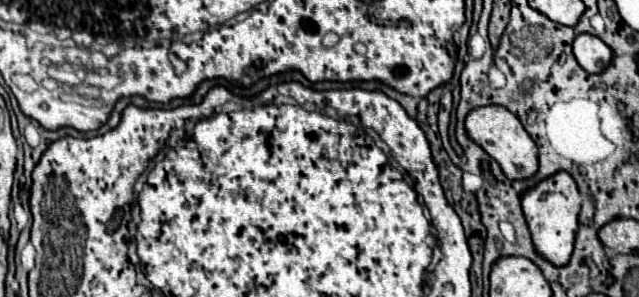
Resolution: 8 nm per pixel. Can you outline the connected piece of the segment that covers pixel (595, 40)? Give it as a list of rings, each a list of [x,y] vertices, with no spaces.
[[[579,33],[573,41],[573,55],[589,73],[599,73],[611,61],[611,49],[595,35]]]

